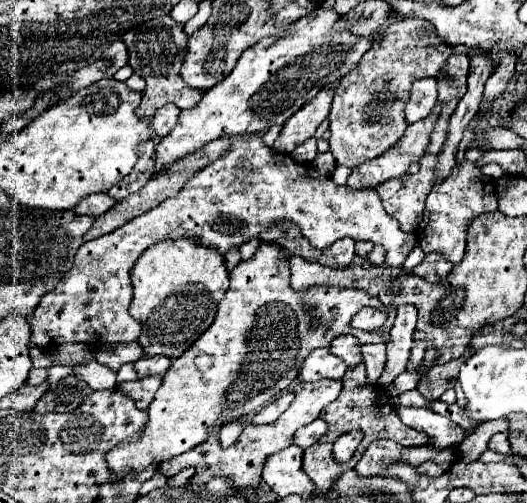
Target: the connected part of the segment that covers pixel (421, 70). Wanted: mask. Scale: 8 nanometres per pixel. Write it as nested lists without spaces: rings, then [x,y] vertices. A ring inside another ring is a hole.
[[[401,19],[387,25],[375,45],[361,57],[357,69],[347,73],[335,89],[329,113],[329,145],[337,165],[353,169],[393,147],[407,129],[405,105],[411,97],[411,85],[423,77],[447,77],[445,63],[451,53],[453,47],[439,39],[429,21]],[[383,67],[393,67],[393,75]]]

